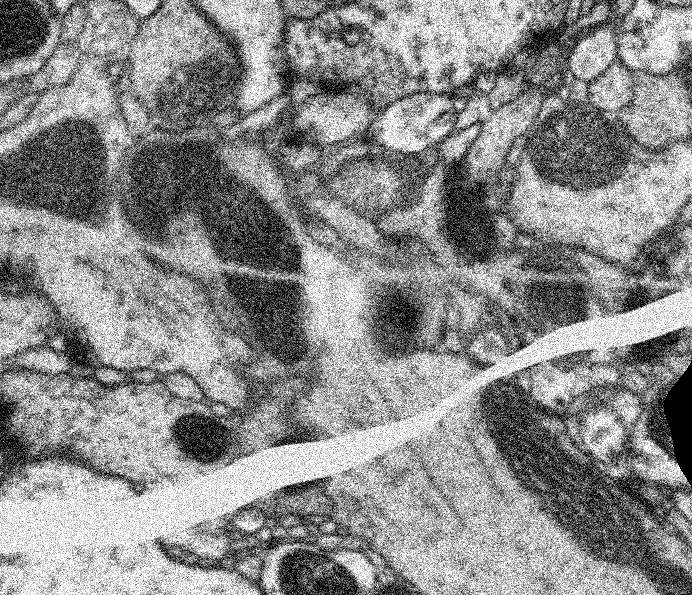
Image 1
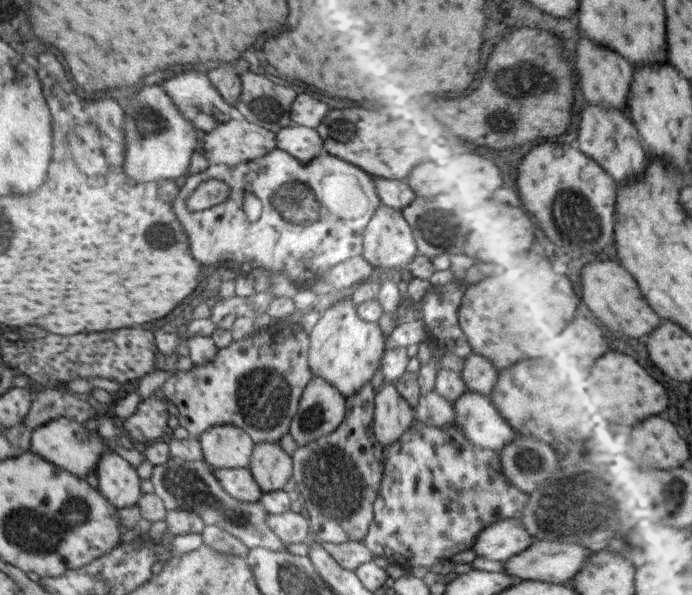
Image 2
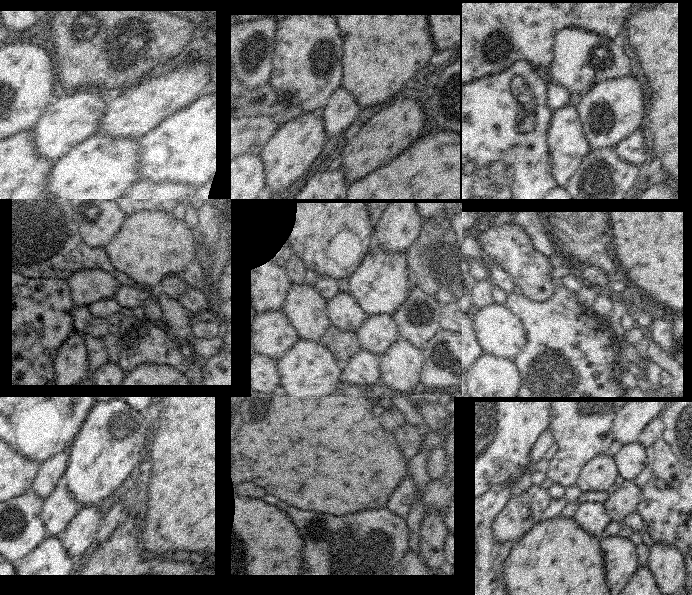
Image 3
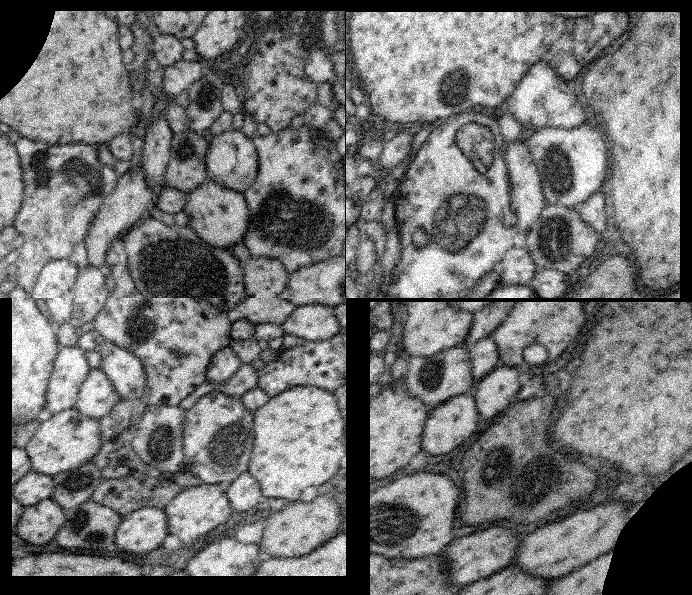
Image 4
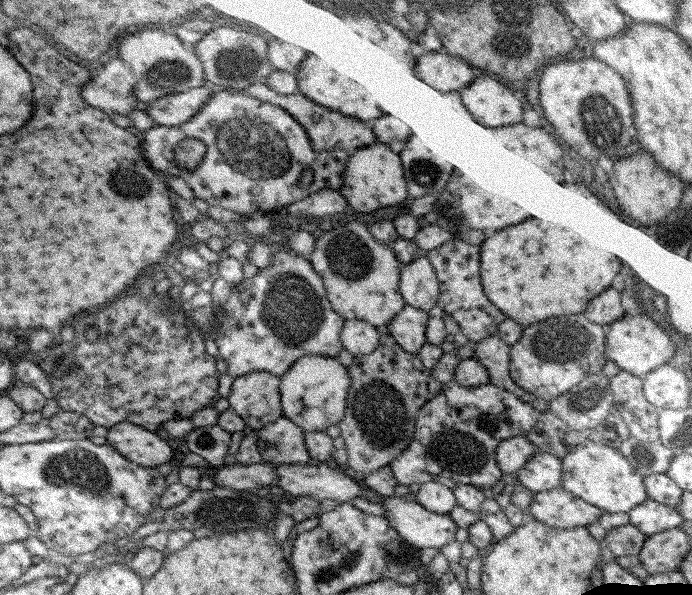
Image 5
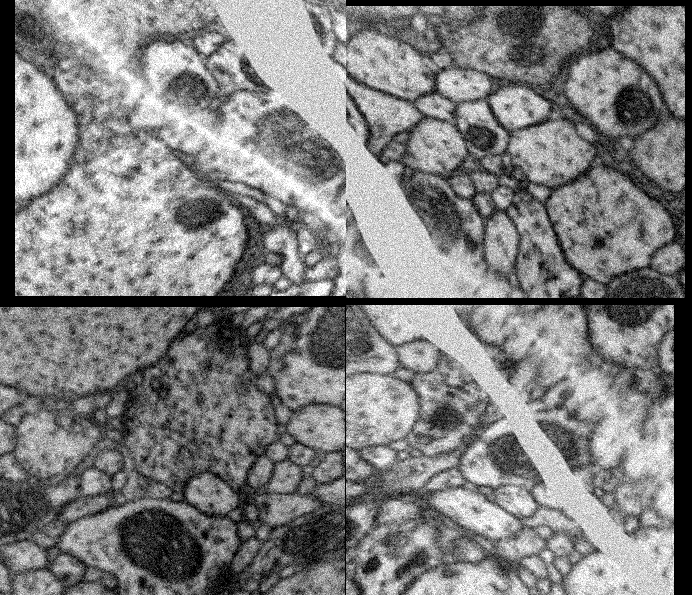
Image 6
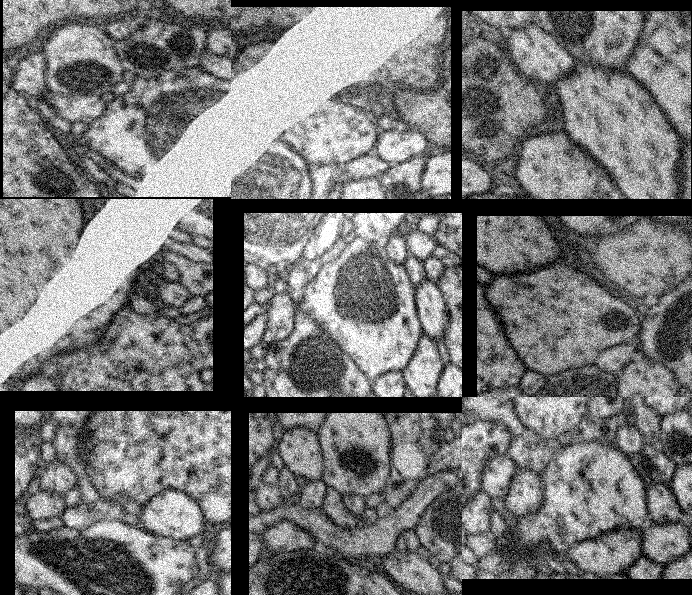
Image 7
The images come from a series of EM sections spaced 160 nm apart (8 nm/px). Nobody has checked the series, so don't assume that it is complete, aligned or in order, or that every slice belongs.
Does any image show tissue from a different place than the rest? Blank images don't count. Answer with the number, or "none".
1

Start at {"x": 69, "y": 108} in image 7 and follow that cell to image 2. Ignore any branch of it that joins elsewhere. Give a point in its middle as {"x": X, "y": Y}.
{"x": 238, "y": 141}

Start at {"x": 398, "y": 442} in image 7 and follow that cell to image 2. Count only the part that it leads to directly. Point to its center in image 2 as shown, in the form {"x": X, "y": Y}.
{"x": 337, "y": 481}

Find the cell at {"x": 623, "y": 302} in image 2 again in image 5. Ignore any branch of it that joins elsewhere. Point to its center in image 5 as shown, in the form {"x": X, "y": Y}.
{"x": 645, "y": 193}

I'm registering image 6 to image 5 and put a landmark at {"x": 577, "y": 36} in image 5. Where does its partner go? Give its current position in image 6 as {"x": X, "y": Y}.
{"x": 604, "y": 33}

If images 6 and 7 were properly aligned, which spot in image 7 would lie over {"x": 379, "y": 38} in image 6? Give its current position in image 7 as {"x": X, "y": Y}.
{"x": 335, "y": 106}

